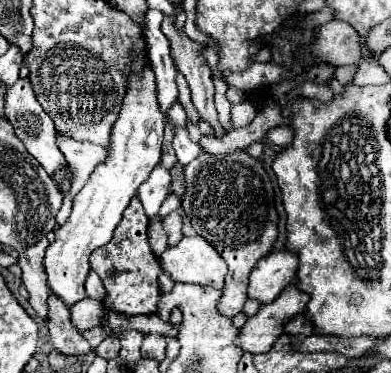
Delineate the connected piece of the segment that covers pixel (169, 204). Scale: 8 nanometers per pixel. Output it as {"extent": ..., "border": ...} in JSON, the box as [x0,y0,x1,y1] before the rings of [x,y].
{"extent":[158,194,180,220],"border":[[[170,194],[166,200],[164,200],[164,204],[162,204],[162,208],[160,208],[160,212],[158,212],[158,216],[164,220],[172,210],[176,210],[180,206],[180,198],[178,196],[174,196],[174,194]]]}

